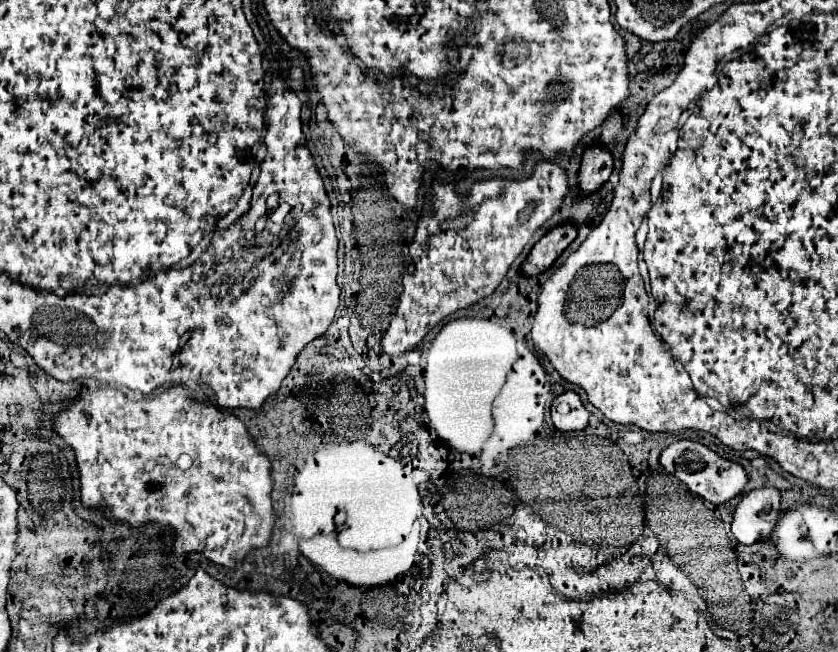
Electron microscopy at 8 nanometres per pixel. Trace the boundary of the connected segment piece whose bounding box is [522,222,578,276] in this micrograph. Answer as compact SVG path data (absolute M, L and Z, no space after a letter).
M564 222L548 230L532 248L530 256L522 264L526 276L534 276L552 266L552 262L562 254L562 250L576 238L578 226L574 222Z

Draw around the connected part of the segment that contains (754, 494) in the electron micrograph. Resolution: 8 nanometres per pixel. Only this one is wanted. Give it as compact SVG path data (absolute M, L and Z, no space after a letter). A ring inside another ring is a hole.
M764 486L760 490L748 492L734 512L732 534L736 540L754 544L760 538L768 538L778 522L780 508L780 492L776 488Z

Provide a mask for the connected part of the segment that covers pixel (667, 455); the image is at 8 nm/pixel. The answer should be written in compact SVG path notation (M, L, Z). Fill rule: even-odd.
M678 440L678 442L670 444L662 452L660 464L666 468L666 472L670 472L678 480L682 480L690 488L692 494L696 494L712 504L724 504L724 502L730 502L732 498L740 496L744 486L750 480L748 472L744 470L742 464L722 458L716 452L712 452L710 448L706 448L704 444L694 442L694 440Z

